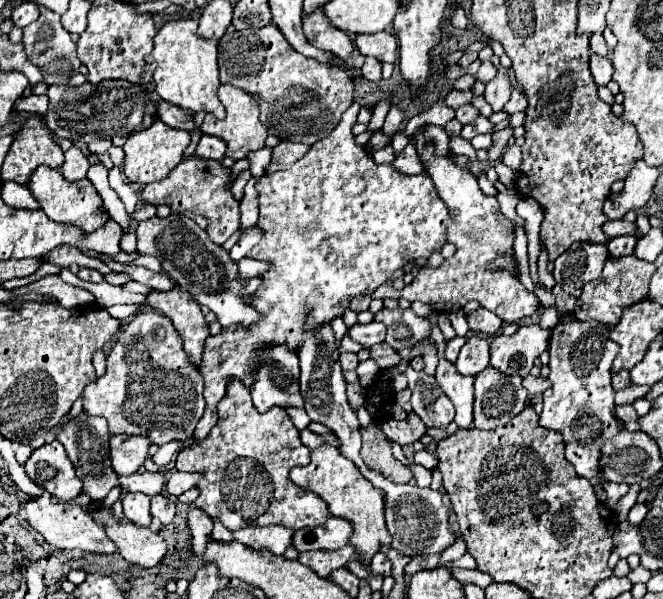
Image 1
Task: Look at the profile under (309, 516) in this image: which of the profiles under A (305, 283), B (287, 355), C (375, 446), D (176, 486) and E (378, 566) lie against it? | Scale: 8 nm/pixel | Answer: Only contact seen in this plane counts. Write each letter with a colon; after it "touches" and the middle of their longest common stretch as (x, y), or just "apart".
A: touches (216, 410)
B: touches (256, 407)
C: apart
D: touches (191, 472)
E: apart

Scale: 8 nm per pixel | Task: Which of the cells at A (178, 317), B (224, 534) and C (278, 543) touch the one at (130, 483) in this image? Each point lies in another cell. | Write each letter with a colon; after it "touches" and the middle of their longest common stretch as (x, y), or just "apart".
A: apart
B: apart
C: apart

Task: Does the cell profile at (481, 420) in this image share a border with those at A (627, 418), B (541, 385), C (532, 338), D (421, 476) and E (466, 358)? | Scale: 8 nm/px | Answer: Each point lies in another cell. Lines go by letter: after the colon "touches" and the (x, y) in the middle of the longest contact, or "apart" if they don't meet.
A: apart
B: touches (525, 387)
C: touches (504, 373)
D: apart
E: touches (481, 371)

